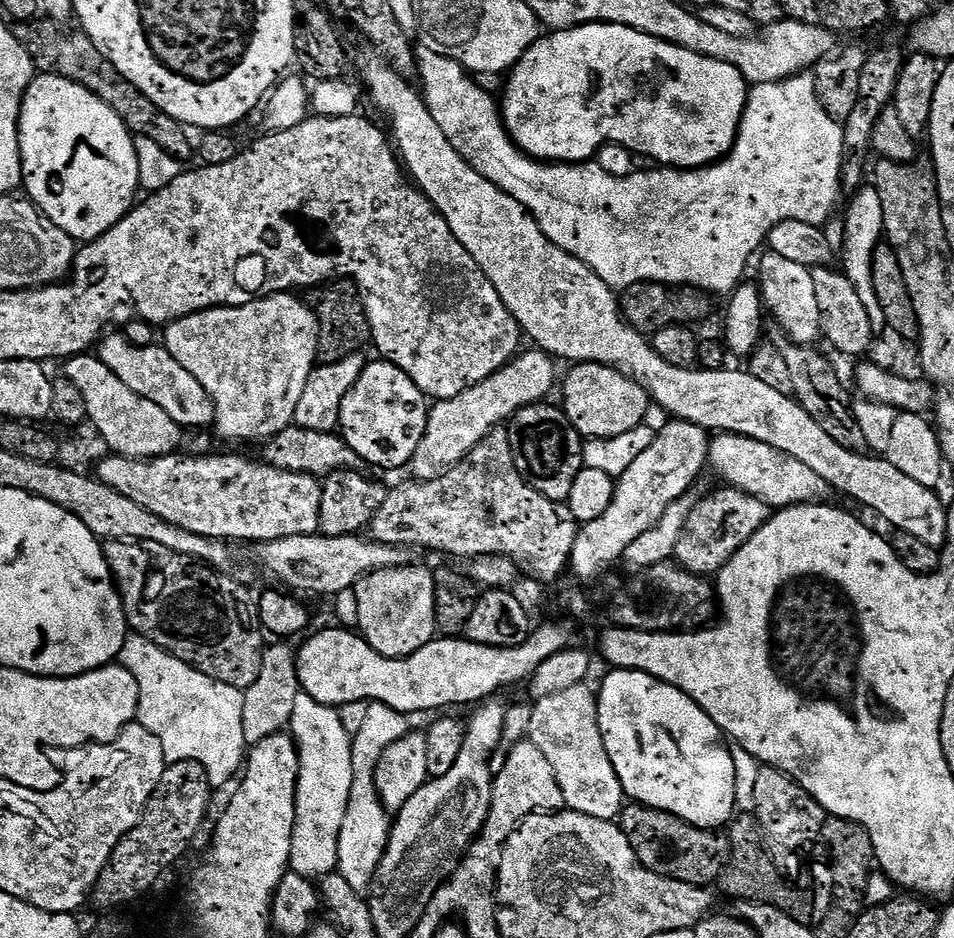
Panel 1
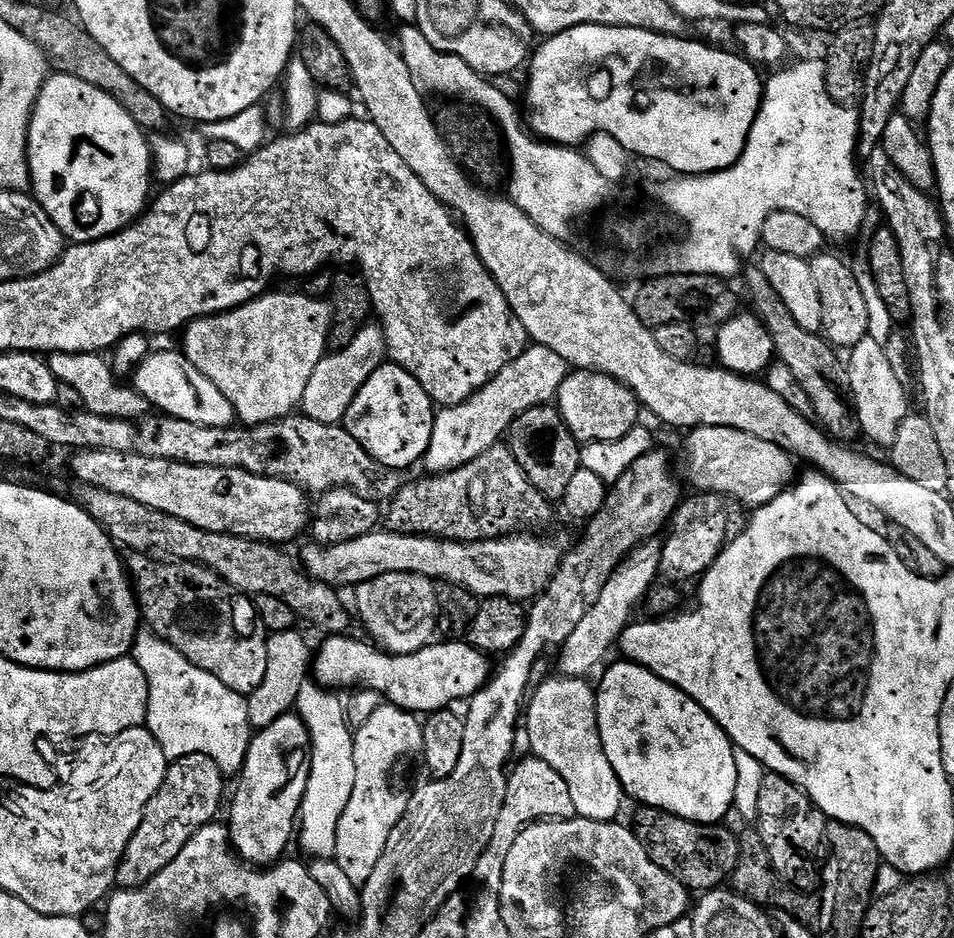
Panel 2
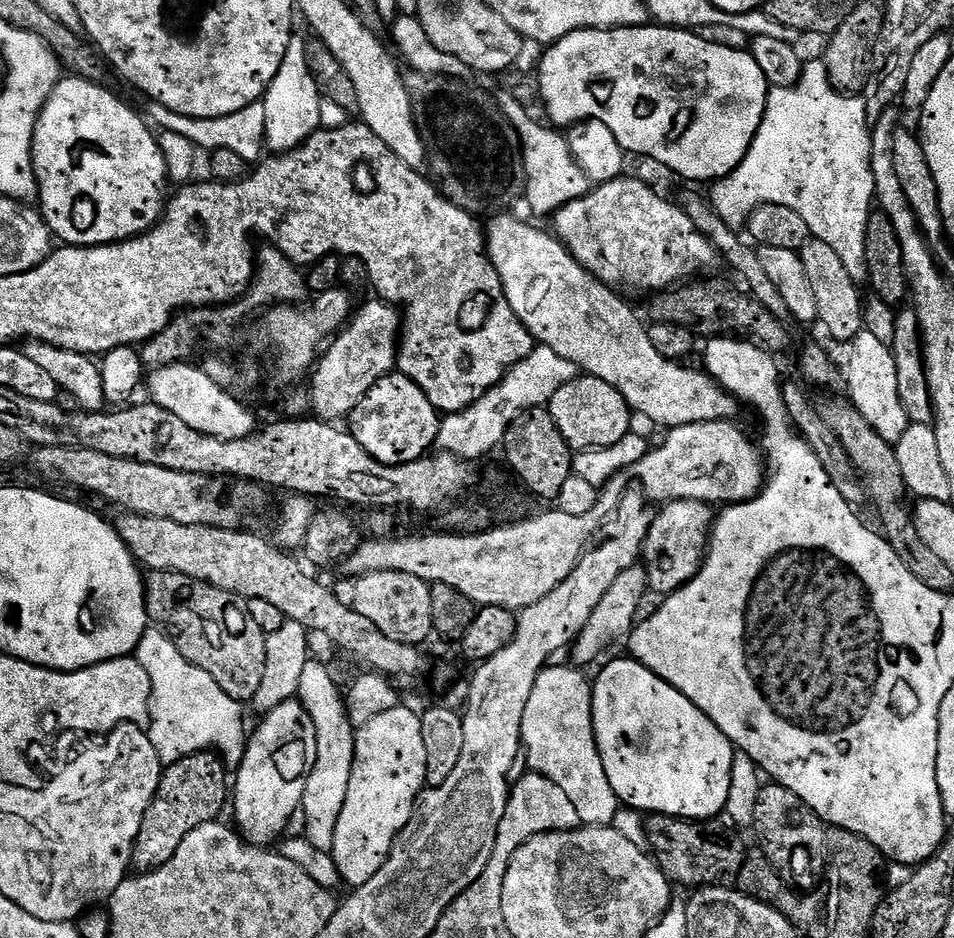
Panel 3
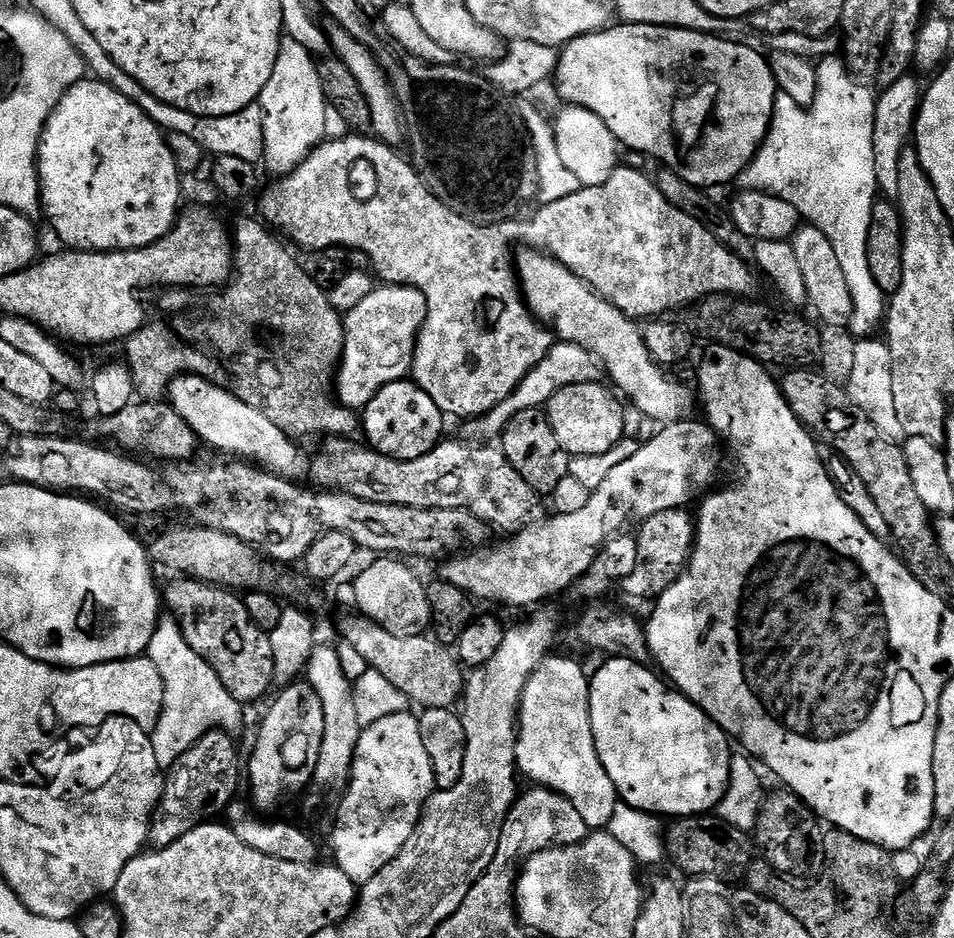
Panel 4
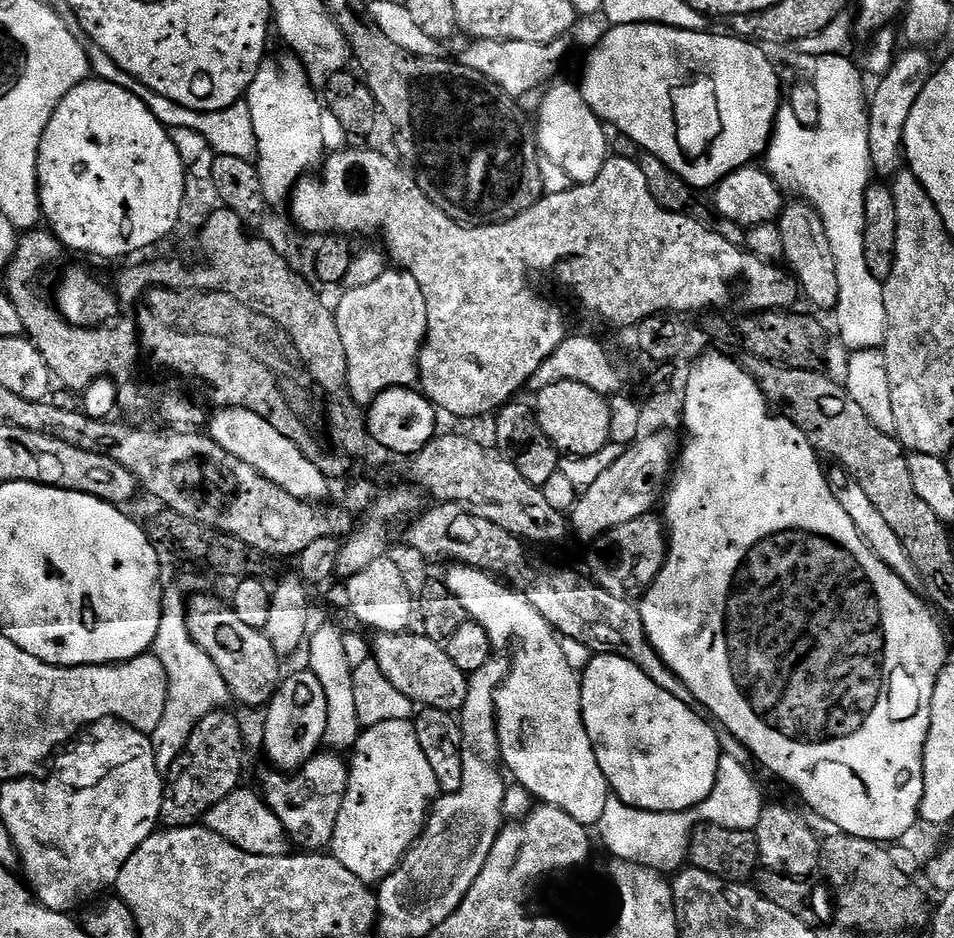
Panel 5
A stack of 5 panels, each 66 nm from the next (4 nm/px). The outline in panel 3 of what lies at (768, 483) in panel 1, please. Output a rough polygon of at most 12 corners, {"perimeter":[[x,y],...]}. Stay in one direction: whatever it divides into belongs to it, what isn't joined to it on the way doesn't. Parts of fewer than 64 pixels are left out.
{"perimeter":[[732,420],[694,422],[645,451],[649,501],[741,504],[766,479]]}

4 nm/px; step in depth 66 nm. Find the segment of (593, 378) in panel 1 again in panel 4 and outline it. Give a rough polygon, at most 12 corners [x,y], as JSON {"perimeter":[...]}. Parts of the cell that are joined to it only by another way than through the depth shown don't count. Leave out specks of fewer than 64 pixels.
{"perimeter":[[603,383],[558,390],[548,421],[569,457],[606,454],[624,408]]}

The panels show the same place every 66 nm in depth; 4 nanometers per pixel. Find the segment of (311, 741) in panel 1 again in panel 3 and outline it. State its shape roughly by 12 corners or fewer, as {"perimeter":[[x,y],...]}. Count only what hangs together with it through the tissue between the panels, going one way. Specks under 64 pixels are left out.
{"perimeter":[[309,658],[298,699],[318,738],[302,835],[331,852],[356,733],[342,688]]}

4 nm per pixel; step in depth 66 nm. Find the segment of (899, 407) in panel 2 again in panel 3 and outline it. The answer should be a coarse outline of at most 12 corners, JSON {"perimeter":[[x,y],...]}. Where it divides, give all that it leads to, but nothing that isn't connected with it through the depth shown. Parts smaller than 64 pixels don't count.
{"perimeter":[[850,342],[847,399],[896,445],[910,423],[891,347]]}

